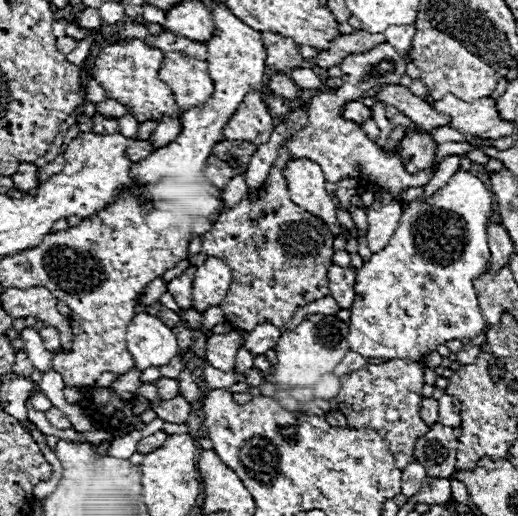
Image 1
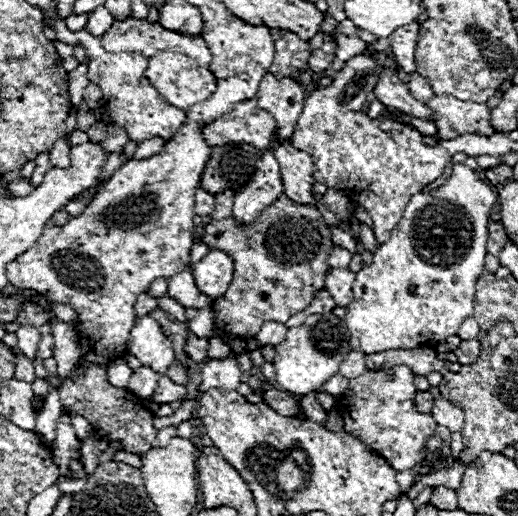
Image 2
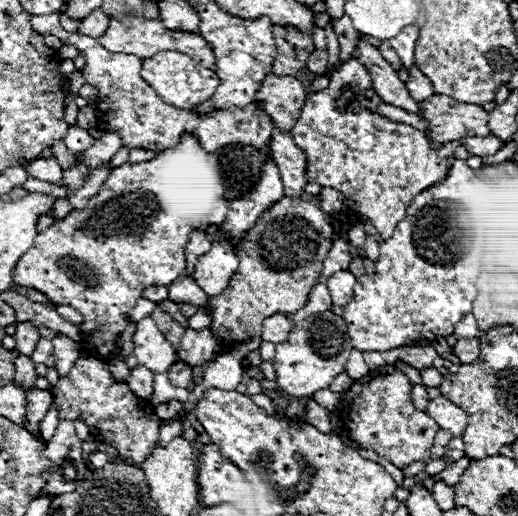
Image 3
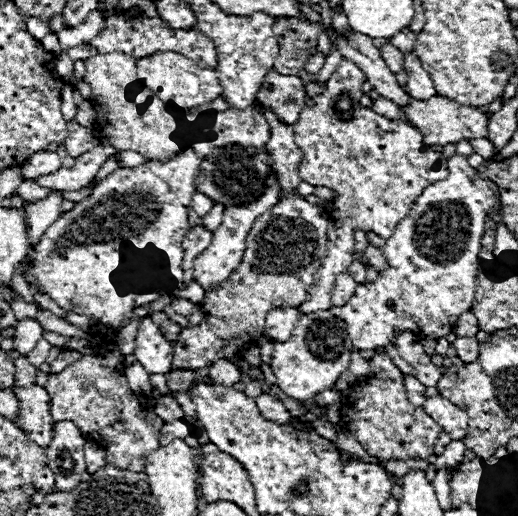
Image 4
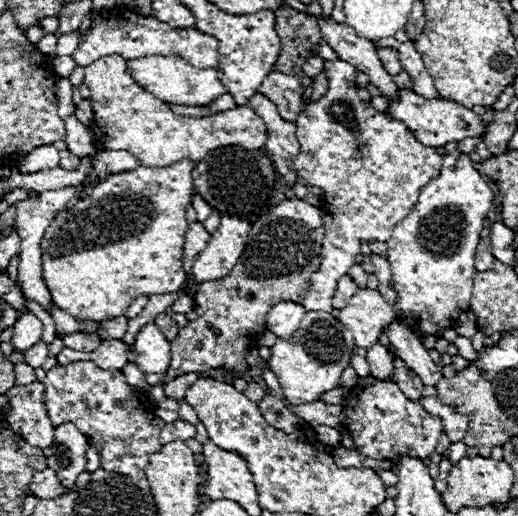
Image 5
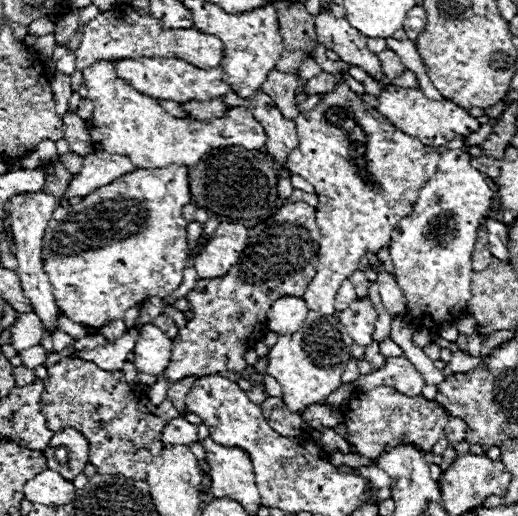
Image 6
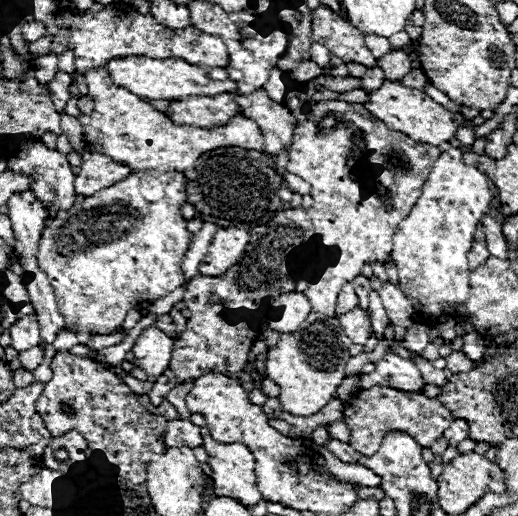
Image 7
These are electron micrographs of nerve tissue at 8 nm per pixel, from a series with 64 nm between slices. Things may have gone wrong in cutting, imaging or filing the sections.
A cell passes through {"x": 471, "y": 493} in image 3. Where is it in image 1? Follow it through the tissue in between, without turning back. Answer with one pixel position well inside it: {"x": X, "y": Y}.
{"x": 504, "y": 495}

